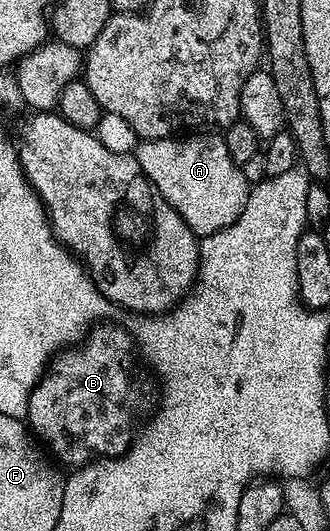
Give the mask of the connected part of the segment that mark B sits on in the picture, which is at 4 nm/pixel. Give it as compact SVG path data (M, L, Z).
M98 324L91 329L90 333L82 339L81 342L55 353L50 359L46 373L42 375L41 380L36 383L34 390L30 394L30 399L26 405L25 421L28 423L29 429L44 443L45 449L49 451L55 459L59 458L62 462L67 462L70 468L84 466L88 462L95 461L100 458L116 458L126 453L130 449L131 442L136 437L136 426L134 430L134 354L136 358L136 347L133 338L130 337L129 329L118 326L106 326L110 324Z

